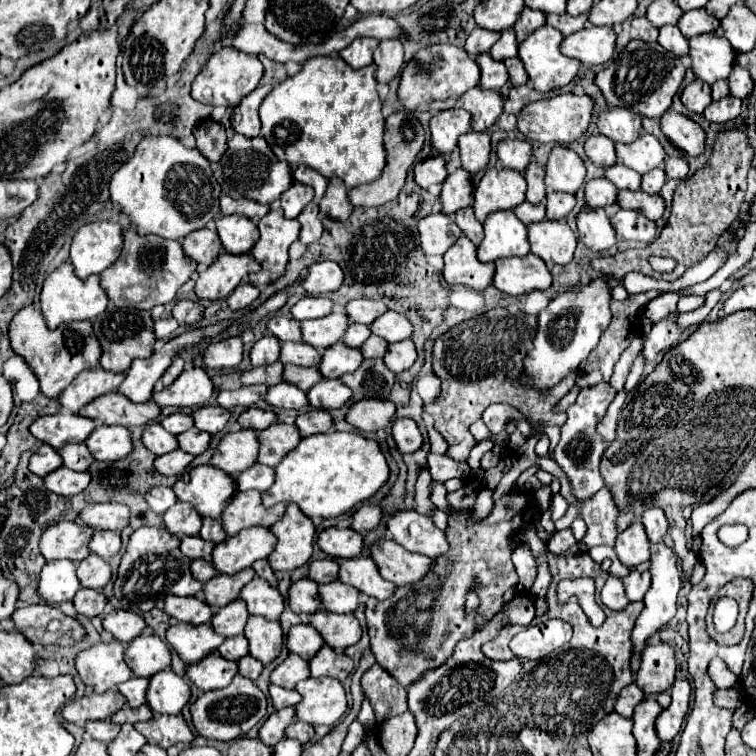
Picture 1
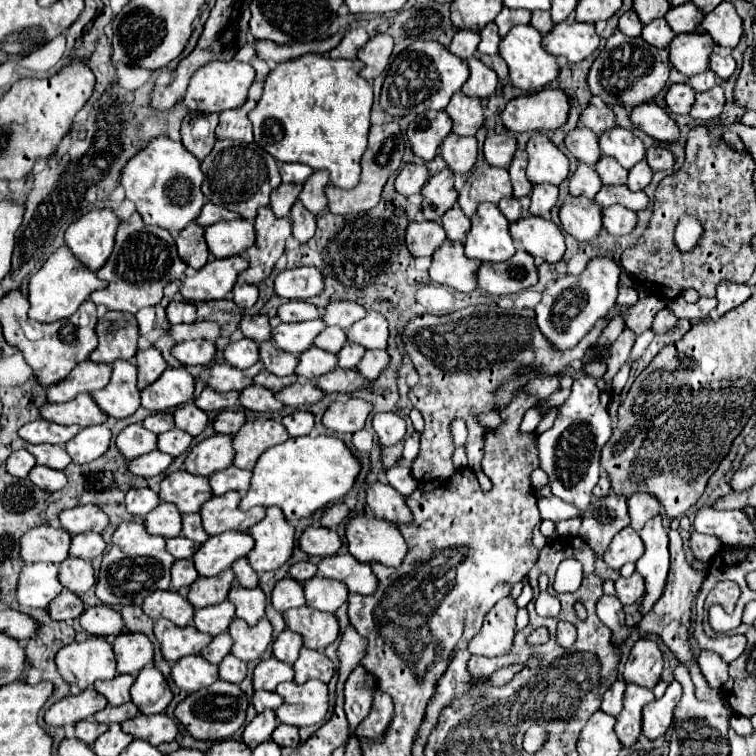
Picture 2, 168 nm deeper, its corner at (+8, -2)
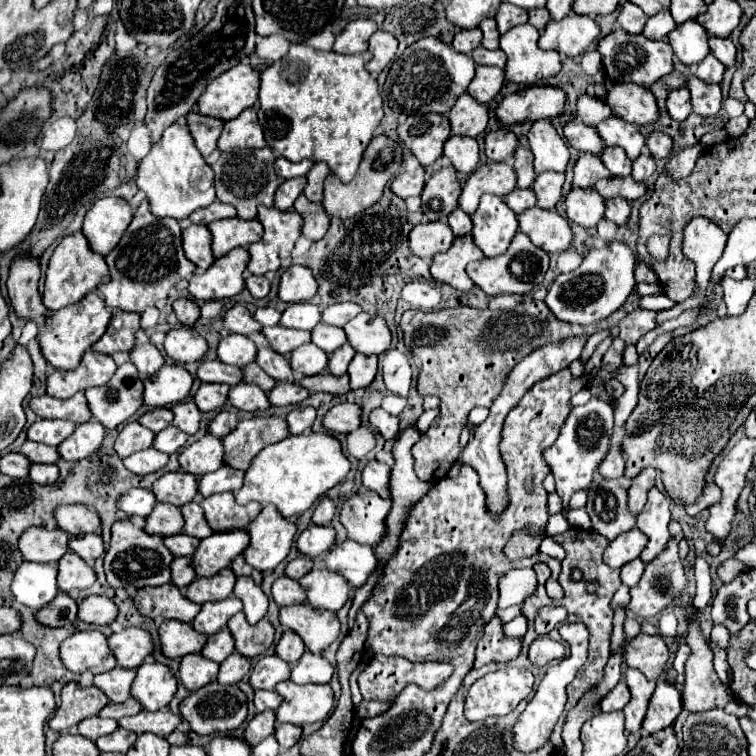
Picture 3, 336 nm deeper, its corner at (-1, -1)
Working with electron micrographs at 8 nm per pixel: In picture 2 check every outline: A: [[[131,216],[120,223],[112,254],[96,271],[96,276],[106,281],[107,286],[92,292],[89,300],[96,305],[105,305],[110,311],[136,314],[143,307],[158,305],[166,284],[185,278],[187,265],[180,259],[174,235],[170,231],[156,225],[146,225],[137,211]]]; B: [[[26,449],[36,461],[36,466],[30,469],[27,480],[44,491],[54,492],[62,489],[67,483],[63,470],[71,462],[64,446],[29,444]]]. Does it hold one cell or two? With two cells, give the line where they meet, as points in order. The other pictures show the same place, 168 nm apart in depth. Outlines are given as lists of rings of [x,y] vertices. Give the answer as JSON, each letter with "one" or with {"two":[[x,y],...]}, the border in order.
{"A":"one","B":{"two":[[36,465],[39,464],[62,470]]}}

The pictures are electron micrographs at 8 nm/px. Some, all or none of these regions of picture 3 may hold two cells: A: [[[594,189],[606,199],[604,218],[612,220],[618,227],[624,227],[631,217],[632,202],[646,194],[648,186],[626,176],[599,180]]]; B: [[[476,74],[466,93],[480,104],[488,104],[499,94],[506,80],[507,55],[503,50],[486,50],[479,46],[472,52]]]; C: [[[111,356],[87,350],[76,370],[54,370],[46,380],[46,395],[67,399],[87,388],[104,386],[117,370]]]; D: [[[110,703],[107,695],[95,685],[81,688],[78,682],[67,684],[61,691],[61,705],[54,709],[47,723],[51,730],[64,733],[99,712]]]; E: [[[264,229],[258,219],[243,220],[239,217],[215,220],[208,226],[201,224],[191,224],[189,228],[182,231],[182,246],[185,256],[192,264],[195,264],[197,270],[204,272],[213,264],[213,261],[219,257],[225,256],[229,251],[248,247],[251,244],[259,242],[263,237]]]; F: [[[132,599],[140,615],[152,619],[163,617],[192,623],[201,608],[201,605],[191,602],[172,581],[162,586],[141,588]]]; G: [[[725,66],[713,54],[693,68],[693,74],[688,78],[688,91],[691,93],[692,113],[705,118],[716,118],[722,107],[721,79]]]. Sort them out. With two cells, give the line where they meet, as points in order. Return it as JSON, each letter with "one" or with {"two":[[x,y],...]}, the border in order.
{"A":{"two":[[606,200],[620,196],[631,203]]},"B":{"two":[[476,65],[495,65],[504,71]]},"C":"one","D":"one","E":{"two":[[208,226],[211,234],[212,253],[216,258]]},"F":"one","G":{"two":[[693,75],[709,83],[718,84]]}}

